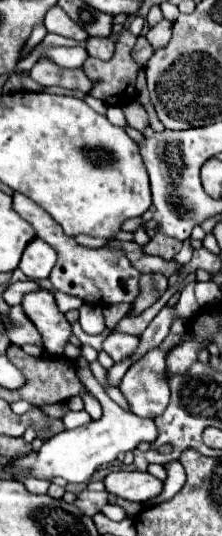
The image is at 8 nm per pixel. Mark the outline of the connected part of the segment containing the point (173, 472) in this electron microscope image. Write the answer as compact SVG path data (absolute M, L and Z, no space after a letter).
M179 460L167 462L165 468L167 468L167 480L163 482L163 490L161 490L159 496L151 498L151 502L155 502L155 504L171 500L183 488L183 484L185 484L185 470L183 470L183 466L181 466Z

